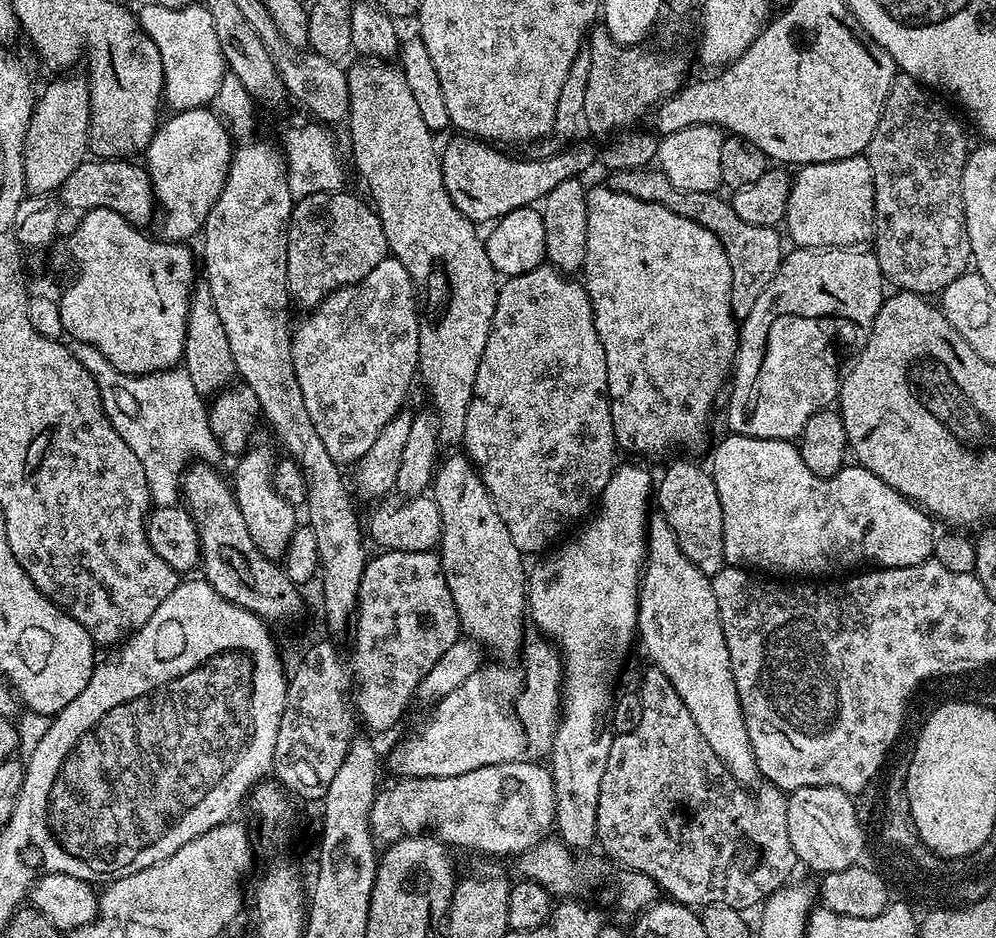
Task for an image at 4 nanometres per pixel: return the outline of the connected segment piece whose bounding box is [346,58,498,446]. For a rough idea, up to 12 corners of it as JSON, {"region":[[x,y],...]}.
{"region":[[347,69],[352,160],[418,293],[419,383],[459,445],[498,273],[406,74]]}

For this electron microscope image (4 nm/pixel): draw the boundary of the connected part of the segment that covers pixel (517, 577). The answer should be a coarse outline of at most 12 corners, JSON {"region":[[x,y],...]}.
{"region":[[467,455],[430,495],[461,633],[526,643],[526,564]]}

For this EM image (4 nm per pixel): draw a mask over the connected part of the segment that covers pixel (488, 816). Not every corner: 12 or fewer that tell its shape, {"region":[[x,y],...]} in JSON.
{"region":[[540,762],[381,787],[373,837],[519,857],[554,828]]}

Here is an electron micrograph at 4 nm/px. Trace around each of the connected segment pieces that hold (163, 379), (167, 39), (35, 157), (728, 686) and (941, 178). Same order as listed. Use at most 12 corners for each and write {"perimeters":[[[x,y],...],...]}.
{"perimeters":[[[86,342],[102,406],[146,470],[155,507],[175,505],[184,470],[221,459],[184,370],[128,376]],[[198,2],[138,12],[162,54],[174,112],[207,107],[226,82],[214,20]],[[60,74],[26,129],[28,192],[55,193],[89,159],[87,75]],[[648,521],[636,627],[738,783],[761,779],[711,579]],[[898,72],[864,153],[872,250],[893,289],[938,294],[972,253],[970,143]]]}

